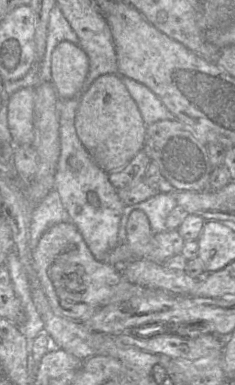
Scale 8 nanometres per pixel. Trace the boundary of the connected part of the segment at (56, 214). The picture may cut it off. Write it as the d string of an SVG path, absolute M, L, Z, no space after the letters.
M52 190L33 206L30 224L30 246L34 249L42 235L53 225L72 222L59 193Z

